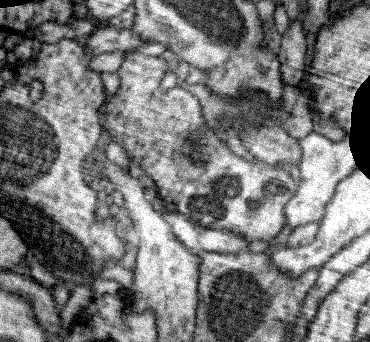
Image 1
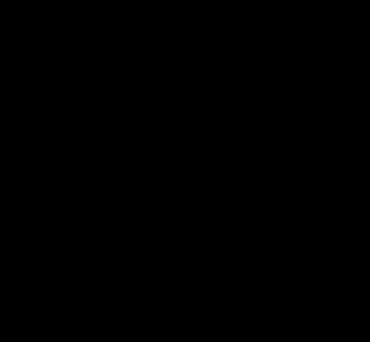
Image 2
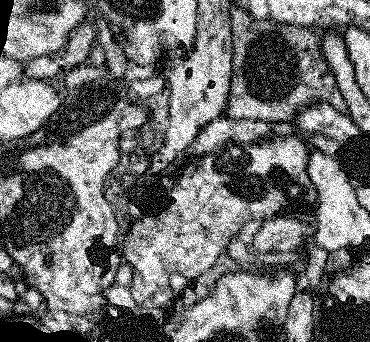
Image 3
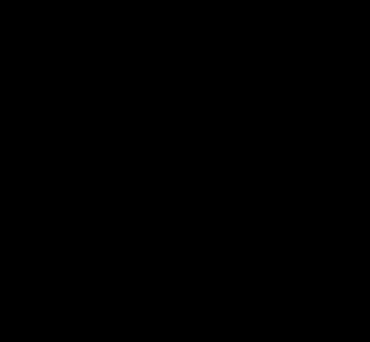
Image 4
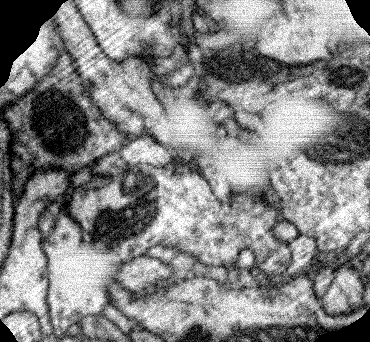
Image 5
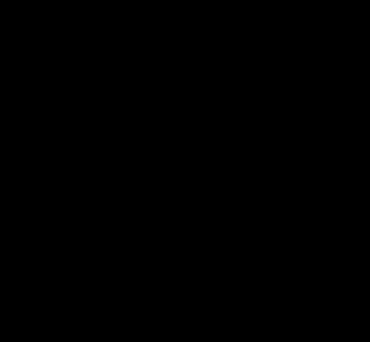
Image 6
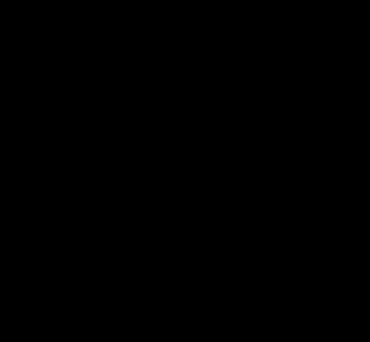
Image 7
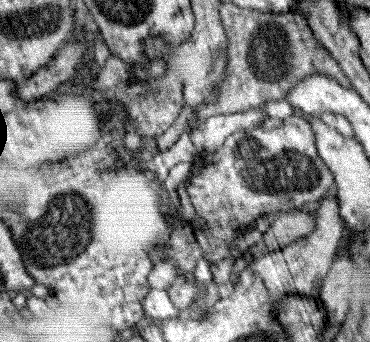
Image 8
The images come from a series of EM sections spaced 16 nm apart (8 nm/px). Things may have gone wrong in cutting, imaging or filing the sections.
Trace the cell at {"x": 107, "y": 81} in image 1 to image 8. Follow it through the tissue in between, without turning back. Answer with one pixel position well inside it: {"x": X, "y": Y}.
{"x": 162, "y": 275}

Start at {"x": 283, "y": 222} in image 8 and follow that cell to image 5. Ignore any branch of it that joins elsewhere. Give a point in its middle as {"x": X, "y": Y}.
{"x": 137, "y": 273}

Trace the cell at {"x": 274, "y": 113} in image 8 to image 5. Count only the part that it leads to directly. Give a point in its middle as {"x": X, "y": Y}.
{"x": 83, "y": 175}

